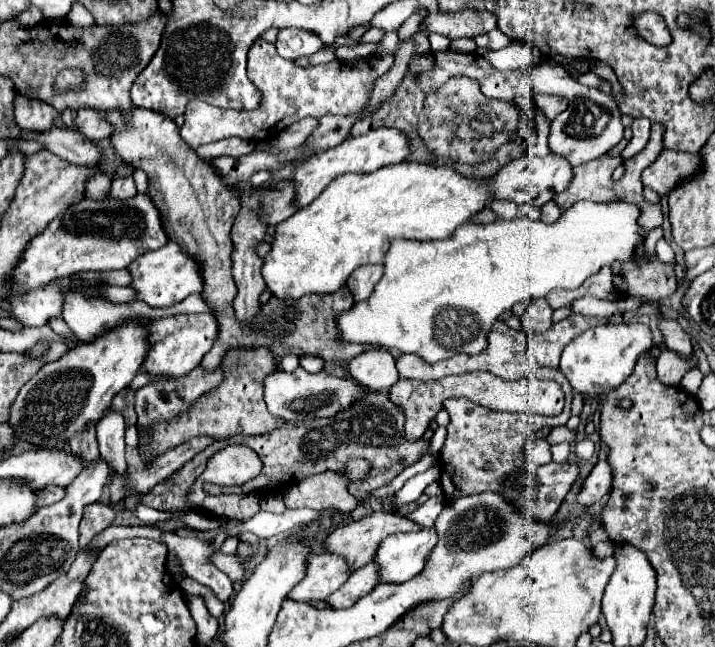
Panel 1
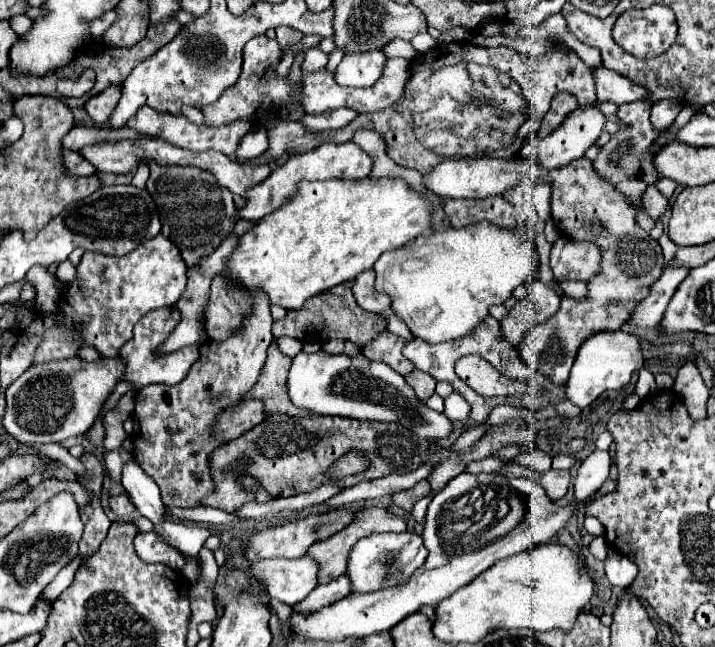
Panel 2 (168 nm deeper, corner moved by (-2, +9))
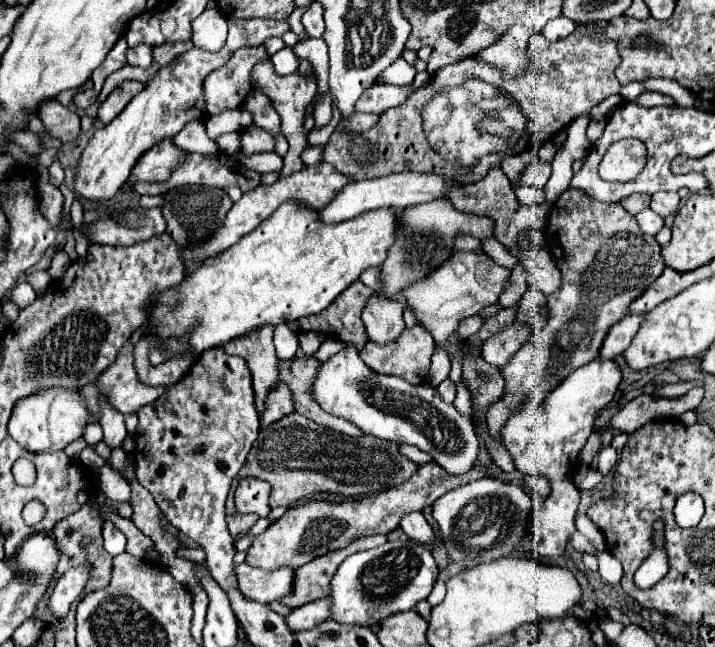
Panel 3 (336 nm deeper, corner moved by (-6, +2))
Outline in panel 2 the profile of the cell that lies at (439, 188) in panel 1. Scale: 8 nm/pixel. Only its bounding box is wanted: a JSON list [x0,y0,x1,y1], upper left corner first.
[223,178,429,310]

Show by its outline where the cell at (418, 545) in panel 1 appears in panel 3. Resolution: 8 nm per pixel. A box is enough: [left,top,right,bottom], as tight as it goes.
[331,541,439,625]

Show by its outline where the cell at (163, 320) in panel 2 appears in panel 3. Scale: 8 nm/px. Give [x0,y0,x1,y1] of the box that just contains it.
[83,341,169,421]

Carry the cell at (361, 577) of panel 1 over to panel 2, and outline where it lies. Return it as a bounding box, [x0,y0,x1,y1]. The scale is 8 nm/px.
[293,576,351,616]

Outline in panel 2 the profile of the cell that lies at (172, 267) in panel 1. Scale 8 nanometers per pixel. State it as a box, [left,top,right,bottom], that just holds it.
[23,234,187,362]

